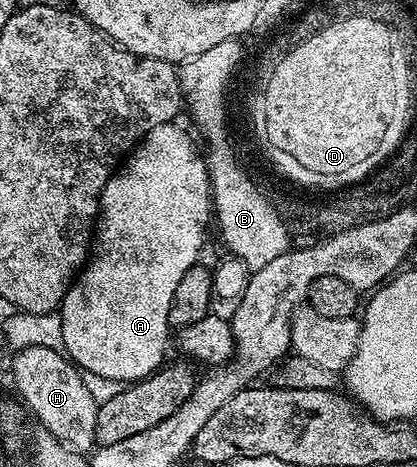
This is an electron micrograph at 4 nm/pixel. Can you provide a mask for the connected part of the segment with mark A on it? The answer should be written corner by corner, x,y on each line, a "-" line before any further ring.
171,122
150,129
150,133
144,135
131,154
125,158
122,166
106,181
100,194
100,213
96,220
88,261
80,268
79,275
72,280
72,287
64,294
64,299
58,308
62,321
63,354
67,355
81,372
108,379
111,383
127,385
136,382
137,379
147,379
153,371
160,370
165,362
164,350
167,349
168,343
170,347
168,314
172,308
174,289
178,289
178,281
182,281
186,269
197,266
199,259
196,258
204,247
204,234
208,231
208,223
210,227
210,184
205,156
199,146
196,148
192,144
191,137
182,128
176,126
175,122

